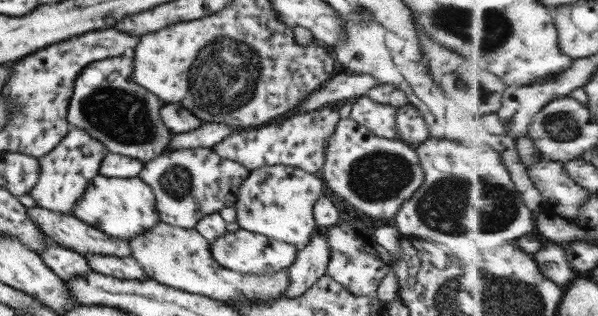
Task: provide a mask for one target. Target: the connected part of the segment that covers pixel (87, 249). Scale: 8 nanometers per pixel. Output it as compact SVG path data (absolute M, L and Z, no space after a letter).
M40 206L28 208L30 218L36 226L64 248L84 255L113 255L113 257L131 257L129 243L105 235L102 231L80 221L76 216L48 210Z

